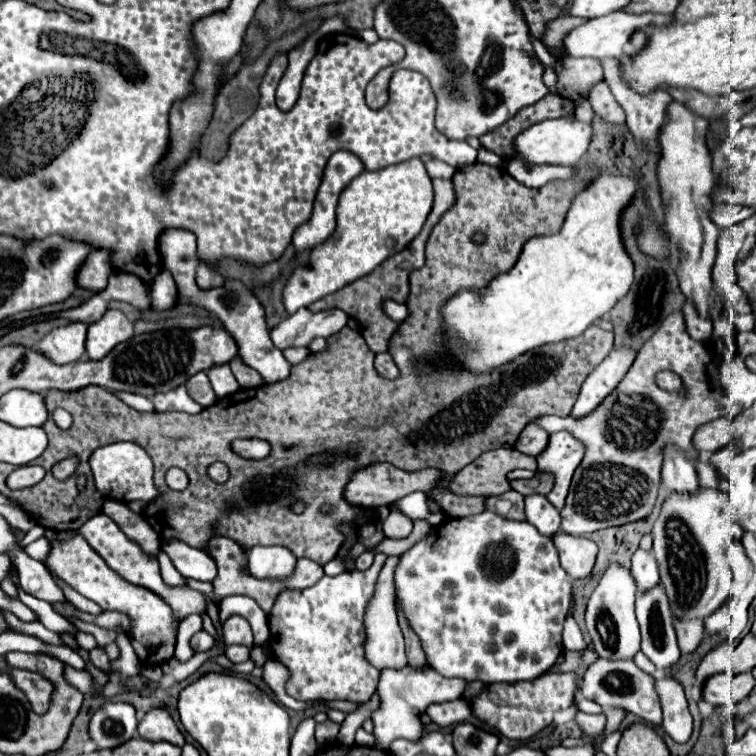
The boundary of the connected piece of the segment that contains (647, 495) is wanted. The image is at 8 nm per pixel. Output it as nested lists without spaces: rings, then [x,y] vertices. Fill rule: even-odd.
[[[674,311],[672,315],[668,315],[668,319],[664,319],[664,323],[660,323],[656,335],[652,335],[652,339],[648,339],[648,343],[644,343],[644,347],[638,351],[636,361],[632,363],[632,367],[628,369],[628,373],[624,375],[622,383],[604,399],[604,403],[600,403],[600,407],[596,407],[596,411],[592,415],[586,415],[582,419],[574,419],[574,417],[540,417],[538,425],[542,429],[546,429],[548,433],[556,433],[556,431],[570,431],[580,443],[584,443],[586,453],[582,459],[582,465],[578,465],[578,469],[574,471],[572,477],[572,485],[570,485],[570,493],[566,497],[566,505],[560,511],[562,515],[562,533],[568,535],[588,535],[600,529],[608,529],[608,527],[618,527],[618,525],[626,525],[632,521],[640,521],[646,519],[652,513],[652,507],[656,503],[658,497],[658,485],[660,485],[660,467],[662,467],[662,459],[664,459],[664,449],[666,445],[676,445],[678,449],[684,451],[684,455],[692,461],[698,459],[698,451],[692,447],[692,435],[694,431],[704,425],[710,423],[712,419],[718,417],[736,417],[742,407],[738,407],[728,395],[726,389],[722,385],[720,379],[720,369],[722,369],[722,353],[718,353],[714,347],[710,347],[706,341],[696,341],[688,335],[686,331],[686,321],[684,321],[684,313],[682,311]],[[662,369],[670,369],[674,373],[678,373],[684,381],[684,395],[672,395],[666,393],[662,389],[656,387],[654,383],[654,375]],[[608,421],[634,421],[634,429],[628,431],[626,437],[632,437],[628,441],[628,447],[618,445],[618,441],[614,439],[614,431],[610,427]],[[598,465],[608,465],[608,473],[598,473]]]

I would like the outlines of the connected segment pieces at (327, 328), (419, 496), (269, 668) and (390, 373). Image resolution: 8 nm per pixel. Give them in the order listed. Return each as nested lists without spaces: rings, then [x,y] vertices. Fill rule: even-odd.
[[[300,309],[272,329],[272,343],[278,349],[288,347],[308,347],[314,337],[328,339],[336,335],[348,323],[348,315],[340,309],[328,309],[320,313],[310,313]]]
[[[416,491],[416,493],[412,493],[412,495],[406,495],[406,497],[398,499],[396,503],[388,505],[388,509],[390,509],[390,511],[396,509],[396,511],[400,511],[402,515],[406,515],[406,517],[412,519],[412,521],[424,519],[424,521],[428,521],[432,527],[436,527],[436,525],[440,525],[440,523],[444,521],[444,515],[442,515],[442,513],[432,513],[432,511],[430,511],[430,507],[428,507],[428,503],[426,503],[426,495],[424,495],[422,491]]]
[[[268,653],[268,661],[266,661],[266,665],[264,665],[264,675],[262,675],[262,679],[264,679],[264,683],[270,687],[270,691],[272,691],[274,697],[278,699],[278,703],[284,705],[286,709],[294,709],[294,711],[302,711],[302,709],[308,709],[308,707],[316,705],[318,701],[298,701],[298,699],[292,699],[292,697],[286,695],[286,689],[284,689],[284,683],[288,681],[288,679],[286,679],[286,677],[288,677],[286,671],[288,671],[288,669],[284,669],[282,665],[278,665],[278,661],[272,659],[270,653]]]
[[[380,353],[380,355],[376,355],[374,365],[376,365],[376,371],[378,371],[382,377],[386,377],[386,379],[396,379],[396,377],[398,377],[398,367],[396,367],[396,363],[392,361],[392,355],[390,355],[390,353]]]

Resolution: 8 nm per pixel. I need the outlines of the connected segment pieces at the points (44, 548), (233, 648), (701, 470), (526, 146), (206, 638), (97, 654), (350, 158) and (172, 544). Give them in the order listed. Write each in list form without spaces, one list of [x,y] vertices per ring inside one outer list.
[[[41,537],[26,546],[24,550],[30,557],[44,562],[50,551],[50,542],[45,537]]]
[[[230,645],[230,647],[226,647],[224,655],[226,655],[232,663],[244,663],[244,661],[248,661],[248,657],[250,657],[250,649],[244,647],[244,645]]]
[[[696,461],[696,471],[698,471],[698,479],[700,479],[700,487],[708,487],[708,489],[716,489],[718,487],[718,473],[712,465],[708,465],[706,461]]]
[[[560,117],[560,119],[550,119],[536,123],[522,131],[516,137],[516,153],[526,159],[530,165],[542,165],[542,163],[552,163],[552,165],[570,165],[574,167],[580,157],[586,153],[588,145],[592,141],[592,125],[584,123],[576,117]]]
[[[202,629],[202,631],[198,631],[198,633],[192,635],[192,639],[190,639],[190,647],[192,647],[194,653],[210,651],[210,649],[214,647],[214,639],[212,639],[212,637]]]
[[[92,649],[92,651],[90,651],[90,661],[92,661],[98,669],[106,671],[108,675],[118,675],[118,673],[112,669],[112,665],[110,665],[108,655],[104,653],[104,649]]]
[[[344,149],[336,151],[336,153],[328,159],[326,169],[324,169],[324,177],[322,177],[322,185],[320,185],[318,195],[316,195],[316,201],[314,201],[312,217],[310,217],[308,223],[304,223],[304,227],[300,225],[298,231],[294,233],[292,245],[294,245],[294,251],[296,251],[296,253],[312,251],[320,241],[324,243],[324,241],[334,233],[334,229],[336,229],[336,213],[334,213],[334,209],[336,209],[336,205],[338,205],[338,197],[340,197],[340,193],[344,191],[344,187],[346,187],[356,175],[360,175],[362,171],[364,171],[362,161],[360,161],[356,155],[352,155],[352,153],[344,151]]]
[[[176,539],[167,541],[162,545],[162,549],[184,577],[196,581],[212,581],[216,577],[216,563],[208,553],[200,549],[192,549]]]

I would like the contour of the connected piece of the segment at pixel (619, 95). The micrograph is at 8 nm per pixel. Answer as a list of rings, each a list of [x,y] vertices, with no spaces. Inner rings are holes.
[[[608,57],[608,59],[602,59],[600,63],[604,69],[604,81],[608,83],[612,95],[620,103],[620,107],[624,107],[626,125],[642,143],[646,143],[648,149],[658,151],[658,131],[666,121],[666,107],[672,101],[672,97],[664,91],[650,91],[648,95],[640,95],[630,85],[626,85],[626,81],[622,77],[622,57]]]

